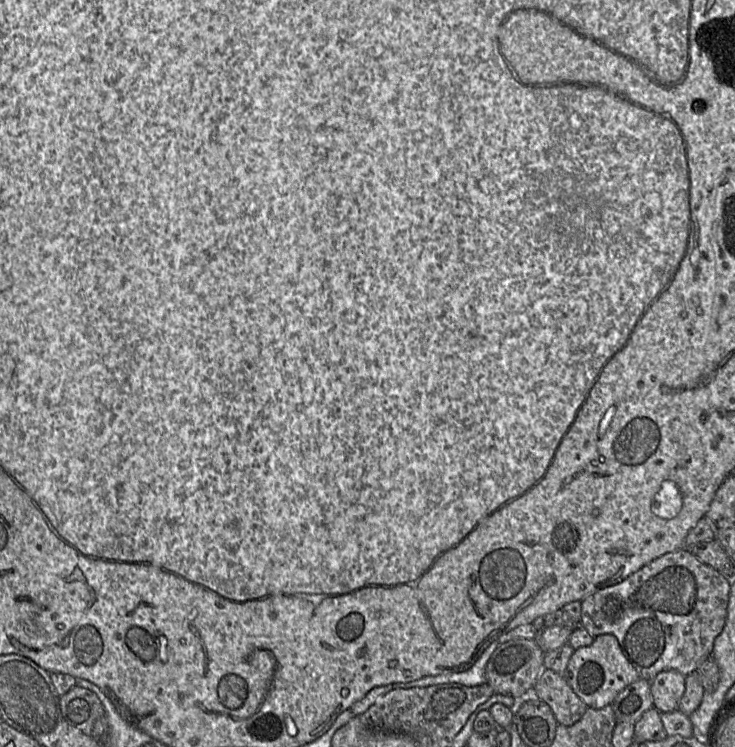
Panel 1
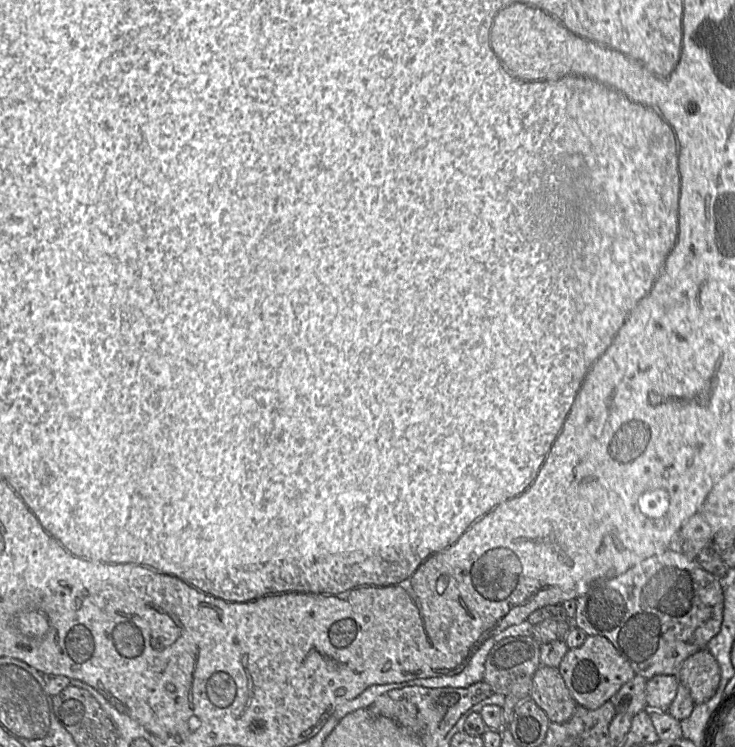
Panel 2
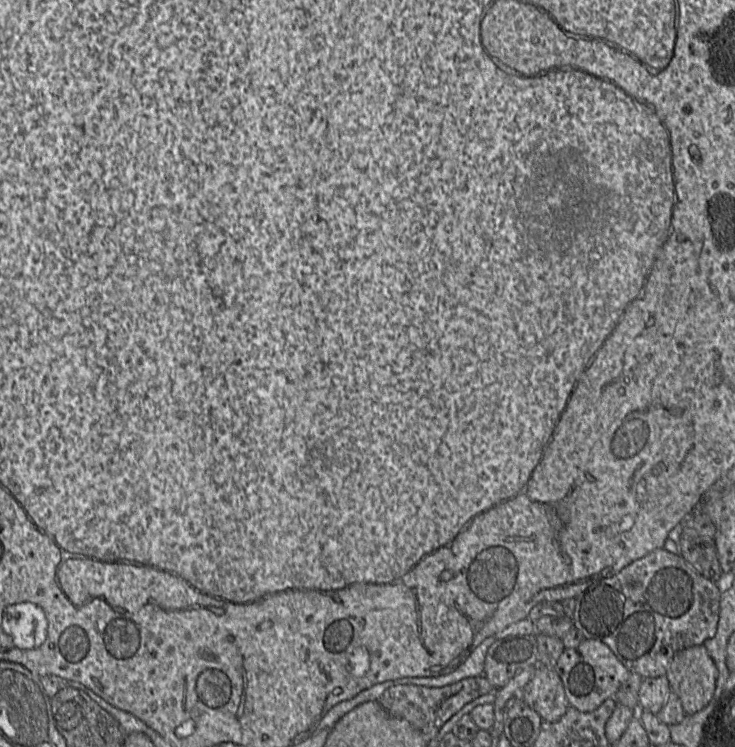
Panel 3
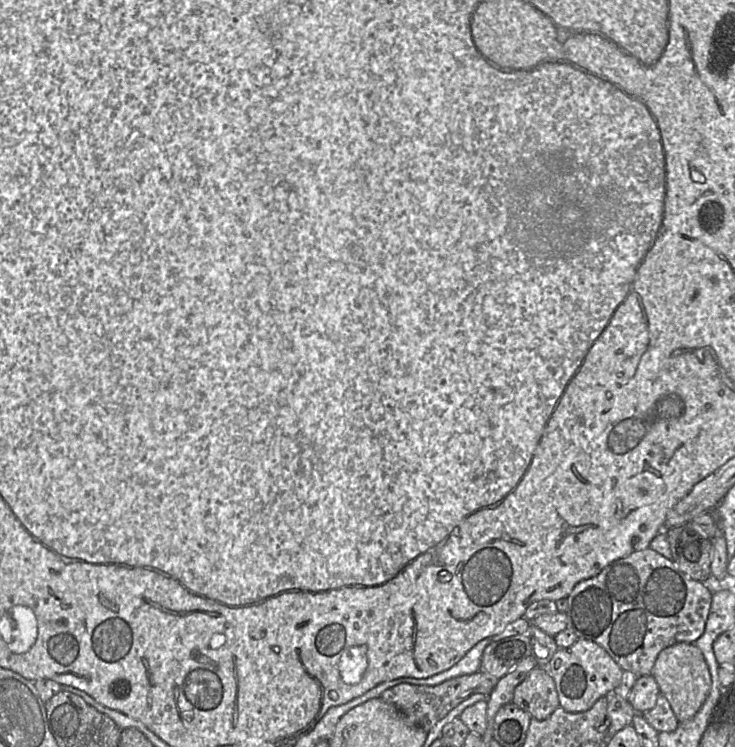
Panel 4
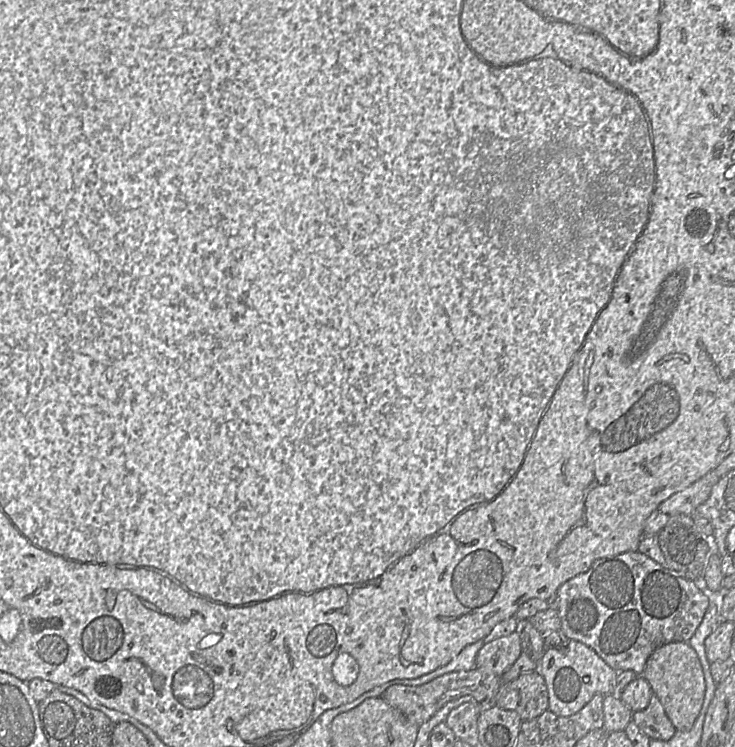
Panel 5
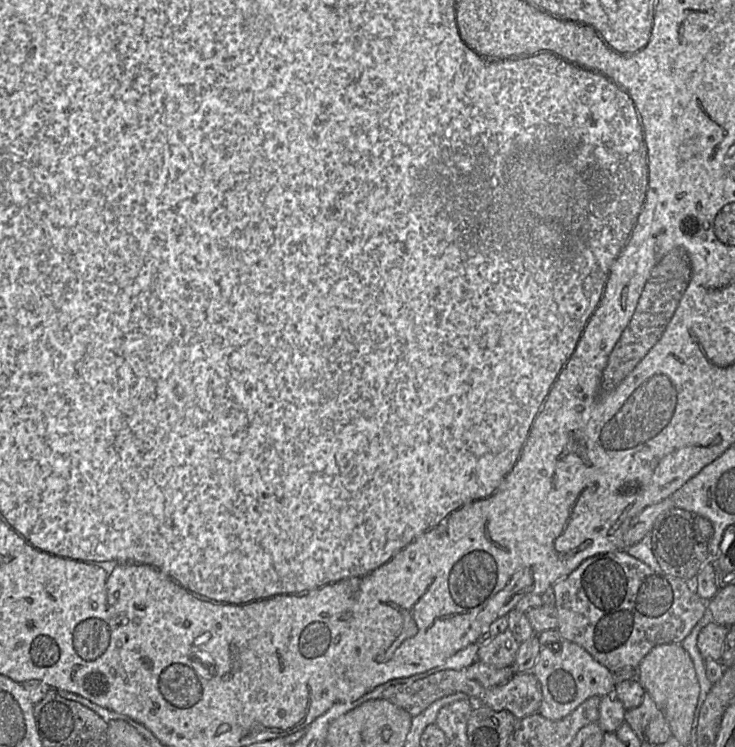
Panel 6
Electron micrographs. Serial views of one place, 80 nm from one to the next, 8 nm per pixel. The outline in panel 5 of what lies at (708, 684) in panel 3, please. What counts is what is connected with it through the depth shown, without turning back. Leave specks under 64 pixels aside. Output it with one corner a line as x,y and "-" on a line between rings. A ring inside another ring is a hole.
670,642
657,648
640,675
650,684
677,731
689,731
697,719
705,697
705,677
696,651
688,642

